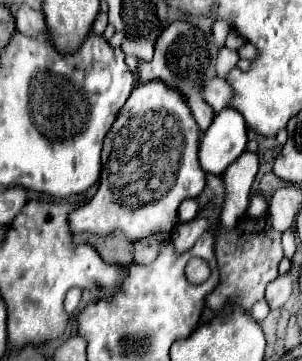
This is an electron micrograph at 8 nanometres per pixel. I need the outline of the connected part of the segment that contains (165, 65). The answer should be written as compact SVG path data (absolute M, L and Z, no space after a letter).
M175 20L157 40L155 44L155 56L151 62L141 62L139 66L139 80L141 82L149 82L149 80L163 80L167 86L179 90L187 104L193 110L193 116L201 128L201 132L205 132L215 116L215 112L211 110L211 106L207 106L207 102L203 102L203 94L201 94L201 80L203 80L203 70L209 64L209 50L211 50L211 30L201 30L199 26L193 26L189 20Z

